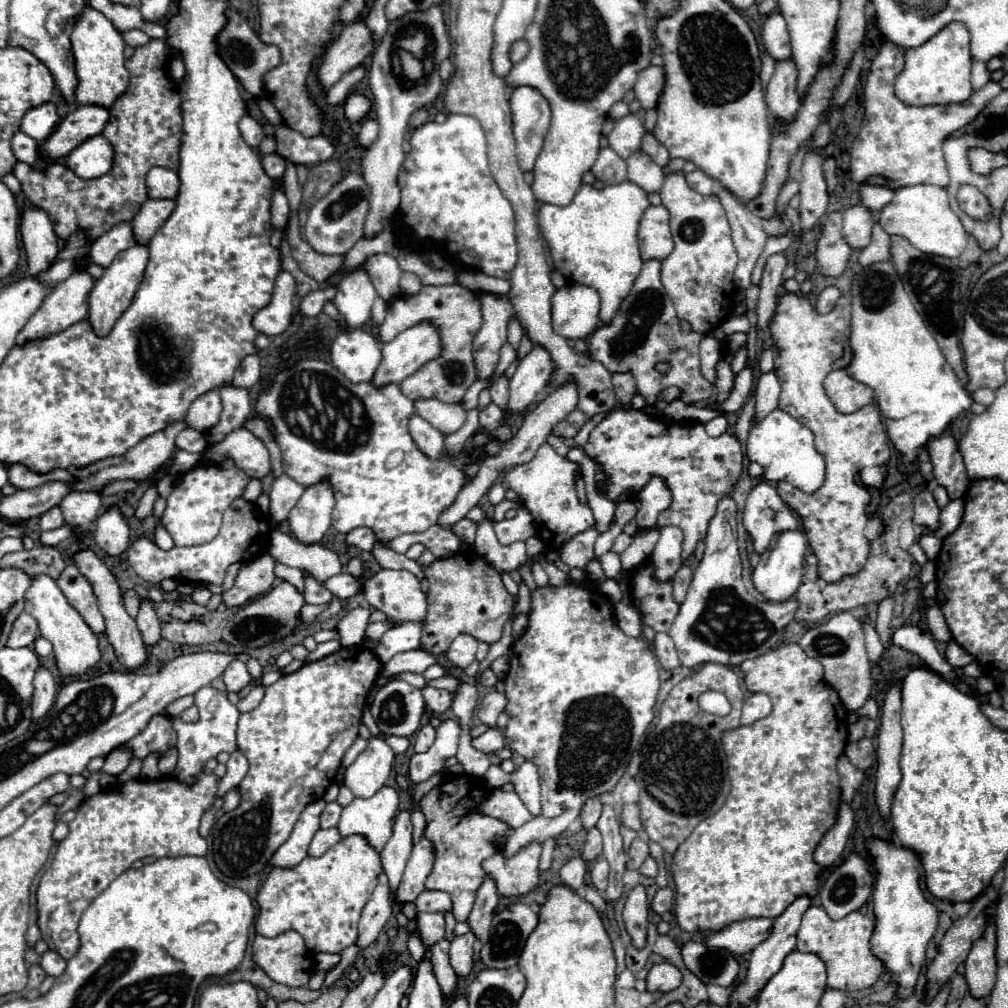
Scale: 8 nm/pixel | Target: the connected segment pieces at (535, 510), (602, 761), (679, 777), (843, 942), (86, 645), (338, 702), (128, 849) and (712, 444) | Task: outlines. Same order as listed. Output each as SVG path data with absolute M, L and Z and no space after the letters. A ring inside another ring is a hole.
M545 443L529 463L513 467L503 479L503 487L513 489L523 501L523 505L529 509L529 513L533 515L537 525L537 535L547 549L561 549L577 533L583 533L595 525L591 507L583 505L577 497L575 477L579 473L581 473L579 463L573 463L567 457L557 455Z
M571 581L561 587L547 585L531 591L529 623L513 645L509 673L505 677L505 713L509 715L505 739L511 751L537 763L543 809L537 817L509 835L505 855L515 855L531 841L543 843L549 837L561 835L581 817L587 799L615 789L631 753L653 721L657 691L659 667L651 645L643 637L635 639L625 635L615 623L613 605L595 593L595 589Z
M705 663L695 675L677 683L663 701L659 721L641 745L641 769L635 775L635 781L641 787L639 805L645 833L665 851L675 853L691 831L703 819L717 813L725 803L729 795L729 777L721 735L741 725L743 701L745 693L739 685L737 673L721 663ZM709 689L729 695L729 715L711 715L699 707L699 695Z
M811 905L801 921L797 931L797 951L809 951L819 955L827 965L827 987L841 989L841 991L861 991L871 987L883 973L885 963L877 959L871 951L871 935L875 931L875 923L861 915L859 911L849 913L847 917L833 921L825 913L823 907Z
M39 575L33 579L33 585L25 593L25 611L31 617L35 617L35 621L39 623L41 637L51 641L61 675L73 675L73 677L83 675L99 661L101 655L97 647L97 635L89 629L89 625L81 619L81 615L69 605L59 585L51 577Z
M365 645L343 647L329 657L305 663L295 673L283 675L285 679L279 679L267 687L263 701L253 711L239 717L237 749L247 757L249 773L239 785L241 803L233 811L223 813L213 827L213 859L223 875L241 879L261 873L277 847L281 847L281 843L285 843L291 835L303 809L323 797L339 771L343 753L359 735L361 711L369 689L379 677L379 671L381 661L371 649Z
M203 771L197 775L195 785L183 785L173 777L161 777L157 781L127 781L117 783L101 793L83 801L77 809L75 819L69 823L69 835L57 845L57 853L53 863L43 873L41 883L37 887L36 906L38 911L39 931L43 941L49 945L51 951L57 951L63 959L71 959L79 949L79 935L77 935L77 921L81 913L89 907L89 903L109 887L113 879L117 879L123 871L131 867L133 861L143 857L179 857L179 855L205 855L207 843L199 835L199 819L207 807L215 801L217 777L213 773Z
M613 409L593 431L583 447L585 455L593 459L605 473L605 481L597 483L601 495L617 501L625 493L637 493L649 479L661 477L673 491L673 503L661 511L657 527L677 525L685 533L683 559L689 559L697 541L705 539L705 529L715 515L717 503L729 497L743 471L741 443L735 435L723 433L709 437L699 423L667 423L635 409Z

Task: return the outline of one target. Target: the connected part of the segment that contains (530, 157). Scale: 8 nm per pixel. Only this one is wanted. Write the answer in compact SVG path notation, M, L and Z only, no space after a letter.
M517 87L509 99L513 111L513 133L521 171L531 171L549 131L551 111L543 95L531 87Z

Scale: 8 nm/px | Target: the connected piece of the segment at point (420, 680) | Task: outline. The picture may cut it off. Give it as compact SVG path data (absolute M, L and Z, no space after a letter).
M410 672L396 675L392 677L391 680L405 680L410 685L412 685L413 687L417 689L422 689L427 685L427 682L422 674L410 673Z

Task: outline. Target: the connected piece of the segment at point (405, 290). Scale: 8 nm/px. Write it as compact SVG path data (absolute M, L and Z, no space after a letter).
M403 273L399 287L403 295L417 295L417 291L421 291L421 281L415 273Z

